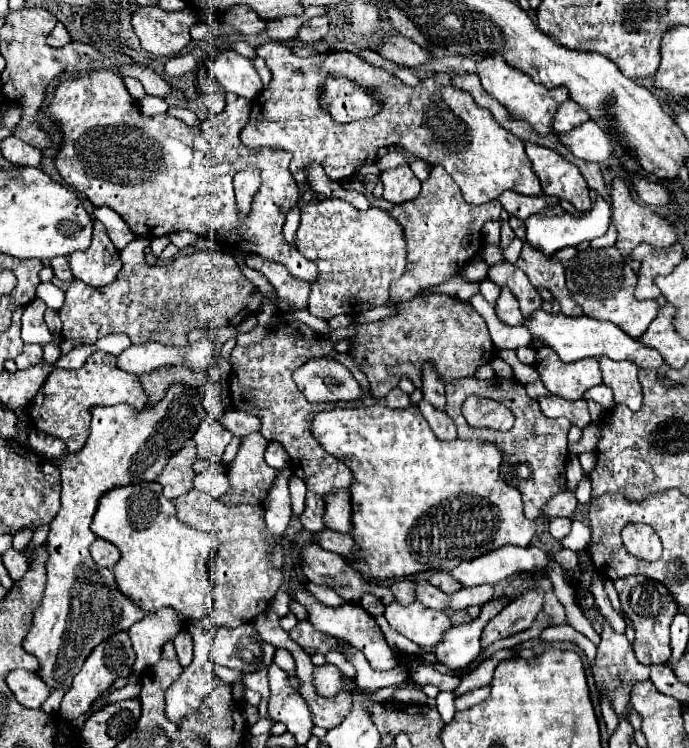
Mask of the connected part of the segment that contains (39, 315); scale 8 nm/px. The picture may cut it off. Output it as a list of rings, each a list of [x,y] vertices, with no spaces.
[[[35,299],[27,305],[25,313],[23,313],[23,331],[21,337],[23,341],[35,341],[37,345],[47,345],[51,341],[55,341],[53,333],[47,329],[45,321],[43,321],[43,313],[45,313],[45,303]]]

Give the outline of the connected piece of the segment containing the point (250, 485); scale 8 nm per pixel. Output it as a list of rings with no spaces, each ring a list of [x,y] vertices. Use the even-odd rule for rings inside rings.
[[[251,433],[241,439],[237,457],[229,463],[227,479],[231,489],[219,497],[225,503],[261,505],[277,477],[277,469],[267,465],[264,454],[269,442],[261,433]]]

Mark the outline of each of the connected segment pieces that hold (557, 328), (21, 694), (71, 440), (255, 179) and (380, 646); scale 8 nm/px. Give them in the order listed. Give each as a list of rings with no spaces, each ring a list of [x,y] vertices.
[[[535,311],[531,313],[523,325],[533,333],[533,341],[541,341],[545,347],[551,347],[563,363],[573,363],[585,357],[609,357],[615,361],[629,359],[635,361],[643,369],[657,369],[663,365],[661,355],[655,349],[643,347],[637,339],[631,339],[627,333],[623,333],[615,323],[605,323],[589,317],[567,317],[563,313],[547,313],[547,311]]]
[[[25,669],[11,671],[5,677],[5,683],[9,685],[9,689],[17,697],[17,701],[21,705],[25,705],[27,709],[39,709],[41,703],[49,697],[47,685],[35,673],[25,671]]]
[[[95,351],[81,369],[55,369],[49,373],[41,393],[29,403],[29,417],[33,425],[53,437],[65,441],[67,451],[79,451],[87,437],[89,437],[89,423],[91,423],[91,409],[105,407],[105,405],[119,405],[129,403],[137,411],[141,411],[147,403],[143,387],[137,375],[125,373],[115,365],[115,355]]]
[[[248,166],[245,171],[235,175],[235,197],[237,197],[241,217],[245,217],[245,213],[249,213],[251,199],[253,199],[255,191],[258,191],[260,185],[259,170],[253,166]]]
[[[297,589],[295,591],[295,601],[299,601],[309,611],[309,623],[317,631],[321,631],[325,635],[331,635],[335,639],[341,639],[341,641],[353,645],[355,649],[359,649],[361,653],[365,653],[365,657],[367,657],[369,665],[373,665],[373,669],[385,671],[385,669],[395,669],[399,665],[397,663],[397,655],[387,645],[387,641],[385,641],[379,626],[373,617],[361,606],[349,602],[338,608],[323,605],[307,589]]]

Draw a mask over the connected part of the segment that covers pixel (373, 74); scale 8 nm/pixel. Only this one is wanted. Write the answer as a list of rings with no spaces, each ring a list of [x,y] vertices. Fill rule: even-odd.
[[[261,43],[257,47],[257,57],[265,59],[271,81],[253,101],[249,123],[241,131],[241,141],[249,149],[271,147],[293,153],[291,175],[297,183],[305,183],[305,169],[311,163],[319,163],[331,181],[349,179],[363,165],[375,163],[379,147],[401,145],[417,159],[445,167],[461,187],[465,201],[473,205],[493,201],[507,189],[521,195],[541,193],[541,185],[525,155],[523,141],[503,129],[493,119],[491,111],[479,107],[469,93],[455,89],[445,73],[423,79],[417,87],[407,87],[393,73],[373,67],[353,53],[333,51],[329,55],[301,59],[283,43]],[[327,75],[345,75],[375,91],[383,101],[379,115],[347,125],[335,123],[319,109],[317,101]]]

